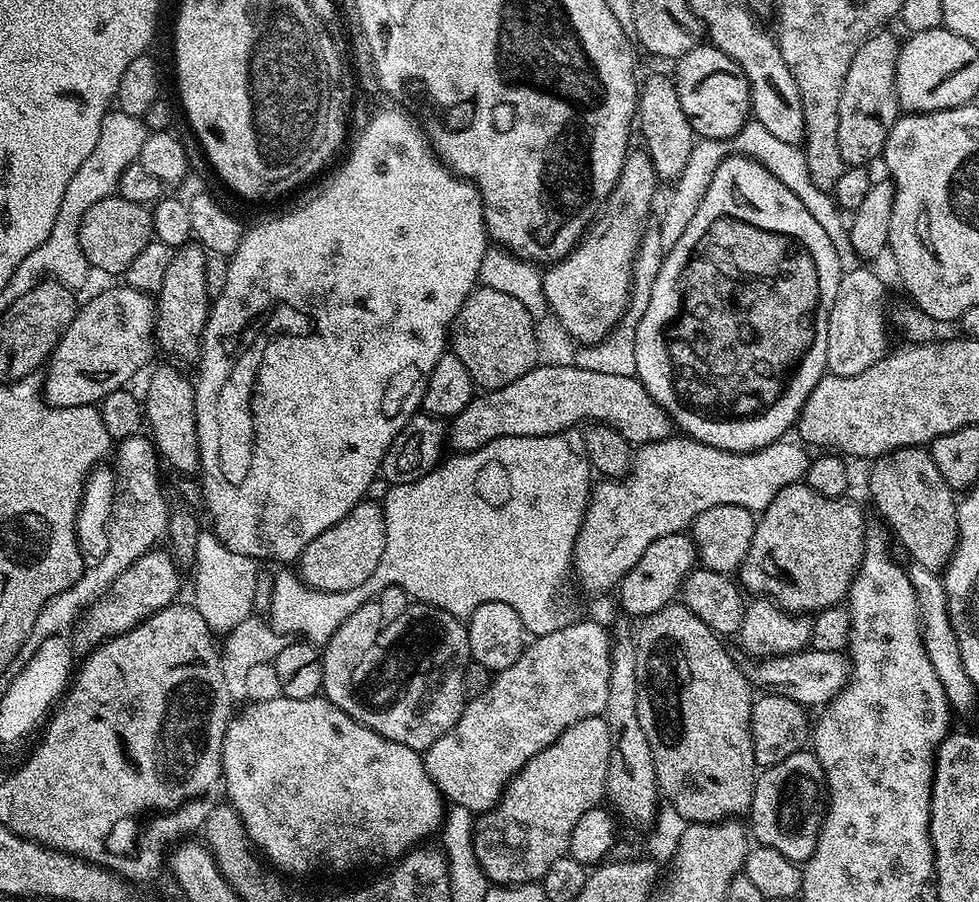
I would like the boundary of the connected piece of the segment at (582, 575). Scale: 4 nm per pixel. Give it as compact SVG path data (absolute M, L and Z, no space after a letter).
M670 434L666 439L659 440L653 444L642 444L635 449L632 458L632 471L627 476L619 480L601 479L600 485L591 489L588 497L588 504L584 507L584 521L580 524L578 530L578 538L574 542L574 550L572 551L572 568L574 569L574 580L581 584L588 592L608 592L619 585L620 580L627 575L629 570L634 566L634 562L638 562L638 558L642 558L642 554L646 554L646 546L650 546L650 542L654 542L658 538L662 538L666 534L674 534L675 532L684 532L691 525L692 521L698 518L698 514L702 514L702 510L710 510L714 506L742 506L747 512L753 514L763 513L765 508L770 506L770 502L774 502L774 498L778 494L778 490L782 490L791 484L801 483L805 479L810 463L809 453L804 453L805 449L799 443L784 444L785 442L777 442L768 444L765 448L759 448L756 452L727 452L726 450L718 450L709 444L703 444L692 437L683 434Z

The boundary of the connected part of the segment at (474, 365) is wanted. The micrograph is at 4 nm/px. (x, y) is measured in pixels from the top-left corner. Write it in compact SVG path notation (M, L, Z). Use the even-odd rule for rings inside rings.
M483 286L473 288L462 302L450 329L450 350L470 370L473 385L484 390L506 386L538 364L534 321L526 306L502 290Z

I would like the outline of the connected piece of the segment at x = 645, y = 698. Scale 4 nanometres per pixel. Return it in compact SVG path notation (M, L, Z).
M683 602L667 604L662 610L643 617L639 621L640 629L634 632L636 646L636 661L638 662L638 722L642 722L642 731L646 734L646 742L650 742L650 754L654 758L656 771L656 787L659 795L672 803L672 808L689 824L718 824L723 820L740 818L749 811L755 782L758 775L758 765L752 749L752 701L754 691L748 685L742 669L736 665L736 660L723 648L721 637L702 622Z

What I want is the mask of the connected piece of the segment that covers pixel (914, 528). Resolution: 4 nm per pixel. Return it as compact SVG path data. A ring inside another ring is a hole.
M927 447L899 448L885 456L875 457L868 472L868 492L872 495L872 504L880 511L880 516L892 527L894 535L900 539L902 547L908 551L909 561L926 570L940 574L948 567L950 558L956 549L958 534L957 493L946 486L946 478L934 466L934 458Z

